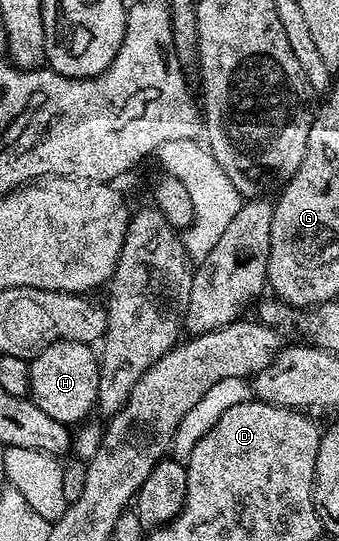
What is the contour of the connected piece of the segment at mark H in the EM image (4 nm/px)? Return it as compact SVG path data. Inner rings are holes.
M60 341L48 345L30 364L30 393L43 413L56 421L67 425L75 425L91 410L95 410L98 402L98 364L99 356L89 343L76 341Z

